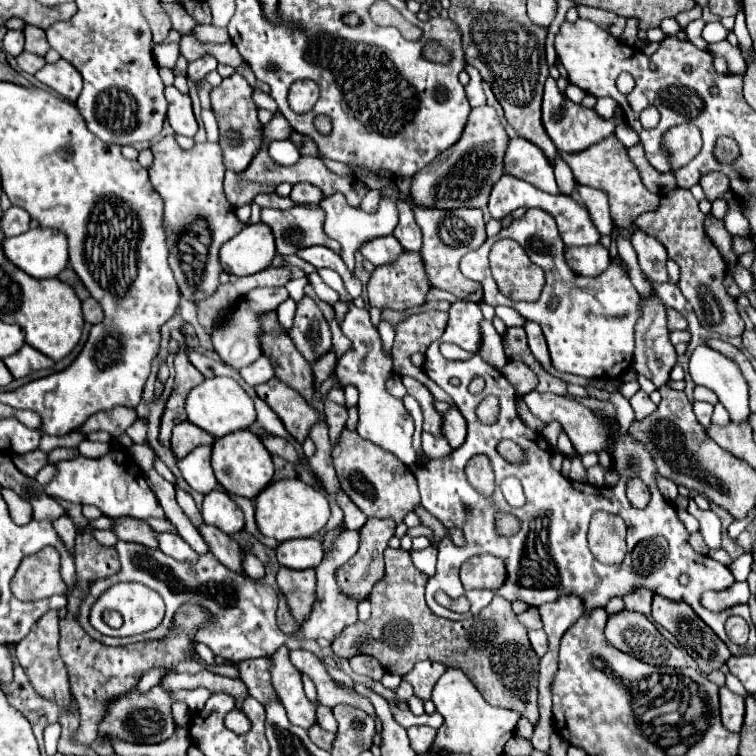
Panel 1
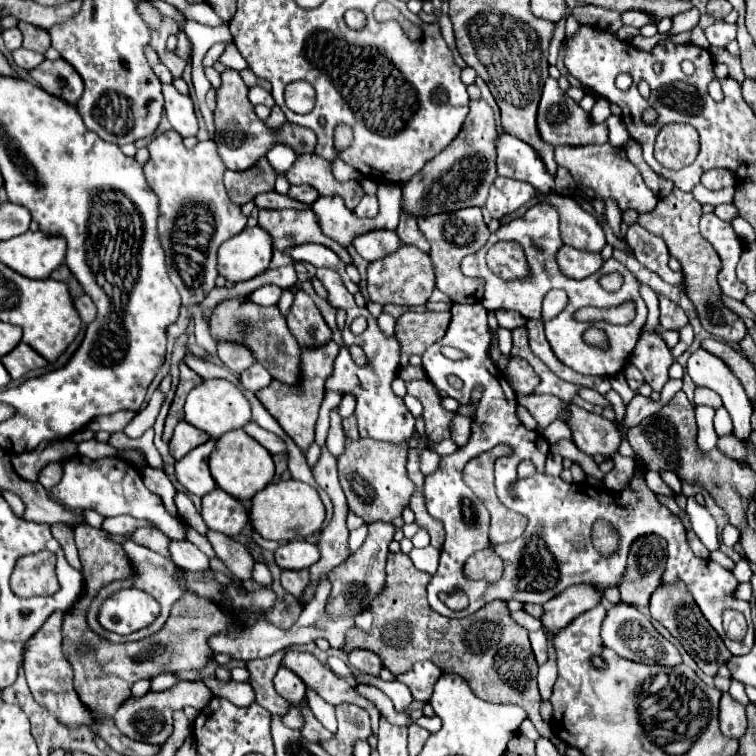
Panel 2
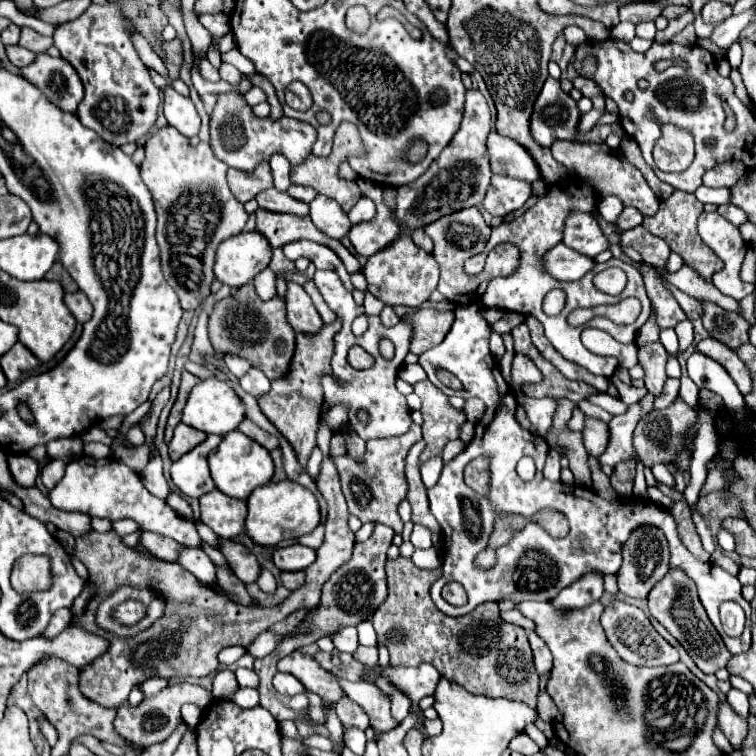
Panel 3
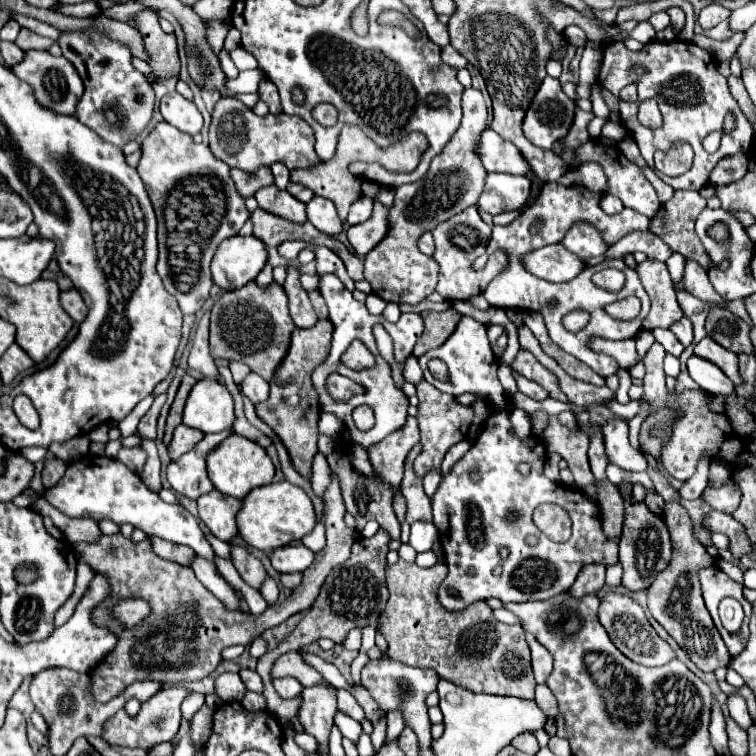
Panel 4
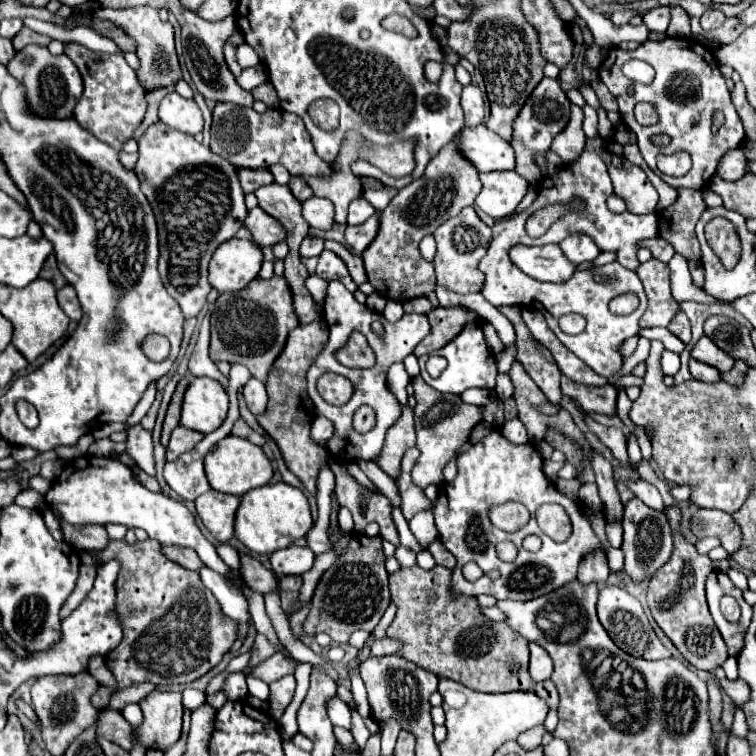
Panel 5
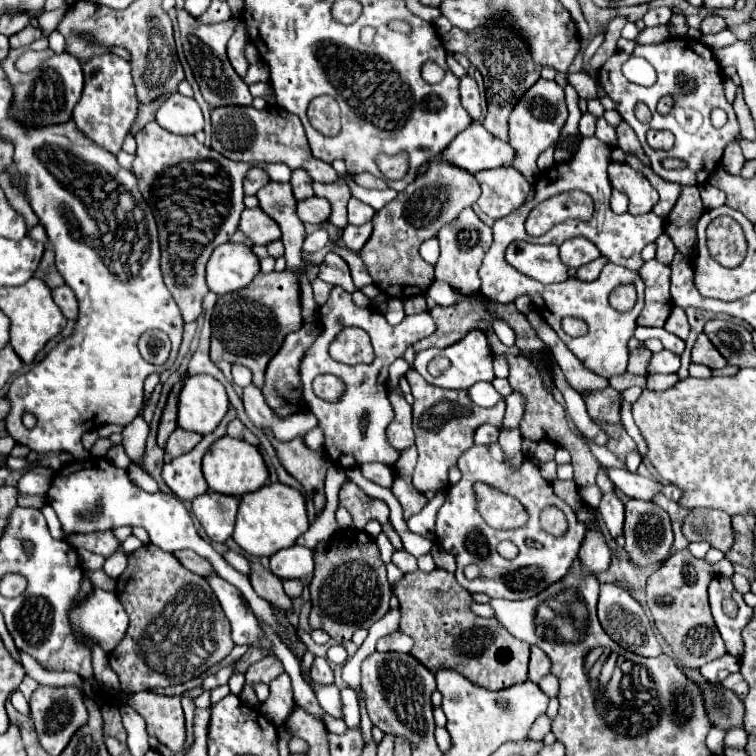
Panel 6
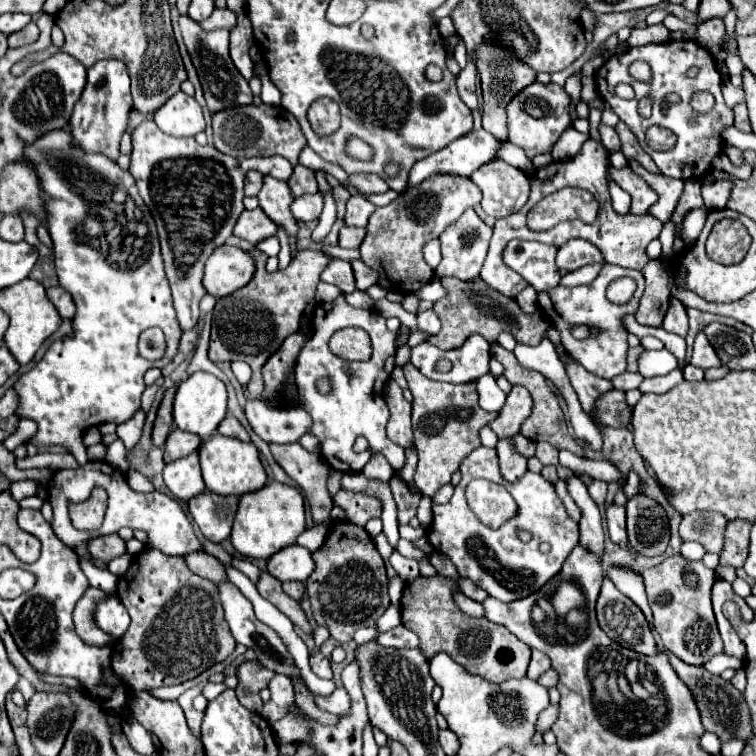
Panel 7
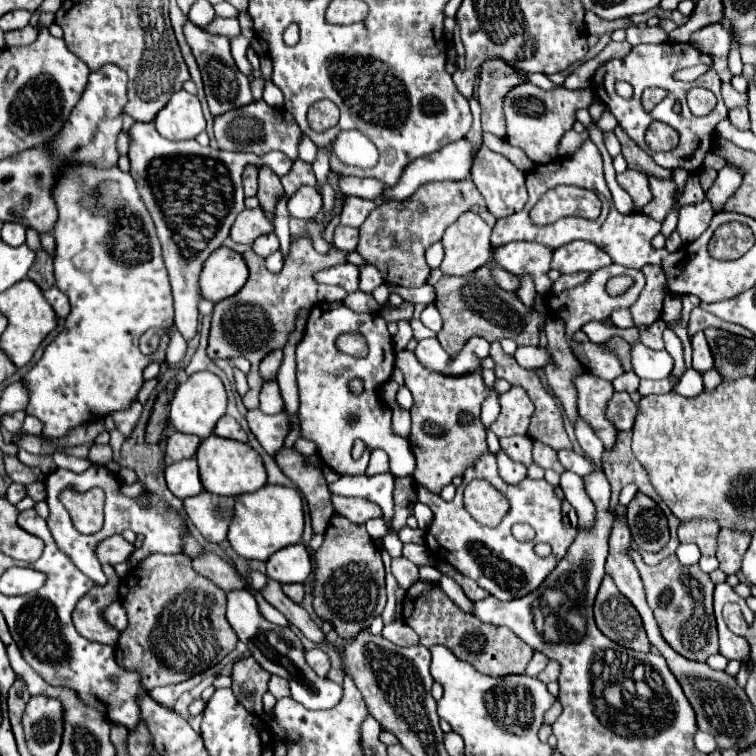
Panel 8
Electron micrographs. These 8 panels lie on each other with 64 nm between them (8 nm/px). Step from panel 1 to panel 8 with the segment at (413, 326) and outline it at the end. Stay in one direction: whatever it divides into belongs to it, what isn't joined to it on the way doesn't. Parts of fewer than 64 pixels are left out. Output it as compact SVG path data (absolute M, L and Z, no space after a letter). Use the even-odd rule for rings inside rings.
M490 262L466 276L442 276L434 284L434 290L436 290L434 304L444 320L444 326L436 334L436 338L450 356L456 356L462 344L472 336L486 338L488 342L500 342L504 338L510 338L516 340L516 344L524 346L538 344L538 326L544 318L538 316L534 308L524 306L516 292L506 292L496 284Z

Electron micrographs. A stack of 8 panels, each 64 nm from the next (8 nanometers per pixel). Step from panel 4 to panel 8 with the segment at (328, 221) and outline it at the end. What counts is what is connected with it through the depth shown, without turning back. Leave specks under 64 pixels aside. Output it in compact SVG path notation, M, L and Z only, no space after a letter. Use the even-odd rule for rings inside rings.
M302 186L294 196L288 200L288 210L294 218L310 220L316 216L316 212L322 208L322 196L312 186Z

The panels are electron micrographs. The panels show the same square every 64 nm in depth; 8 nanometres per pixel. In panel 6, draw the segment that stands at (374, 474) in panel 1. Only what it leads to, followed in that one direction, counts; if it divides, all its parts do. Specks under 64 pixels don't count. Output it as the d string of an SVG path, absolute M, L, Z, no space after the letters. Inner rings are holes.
M390 390L390 404L394 408L394 424L388 426L388 442L396 446L396 450L404 450L414 446L412 432L412 406L404 400L404 394L398 390ZM346 482L340 488L340 506L344 506L352 514L352 522L356 530L364 530L368 520L380 520L383 531L396 550L403 549L403 544L398 533L389 523L389 508L386 502L366 496L354 482Z

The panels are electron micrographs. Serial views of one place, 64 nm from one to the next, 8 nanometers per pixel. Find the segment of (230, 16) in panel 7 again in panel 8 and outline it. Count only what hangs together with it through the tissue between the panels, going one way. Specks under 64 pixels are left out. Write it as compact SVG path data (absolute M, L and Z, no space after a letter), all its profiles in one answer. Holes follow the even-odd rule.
M216 16L216 20L210 24L210 28L206 32L212 32L212 34L220 34L220 36L226 36L228 40L240 36L240 24L236 18L220 18Z

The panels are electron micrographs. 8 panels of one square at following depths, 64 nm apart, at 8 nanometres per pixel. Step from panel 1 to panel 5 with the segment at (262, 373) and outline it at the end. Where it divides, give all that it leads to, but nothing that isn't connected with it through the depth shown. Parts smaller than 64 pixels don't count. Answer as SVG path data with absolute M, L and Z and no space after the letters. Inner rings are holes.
M250 378L250 382L244 386L242 394L244 394L244 400L246 400L248 410L256 418L262 416L262 414L266 414L266 400L268 400L268 396L266 396L266 388L264 388L264 384L260 380Z

